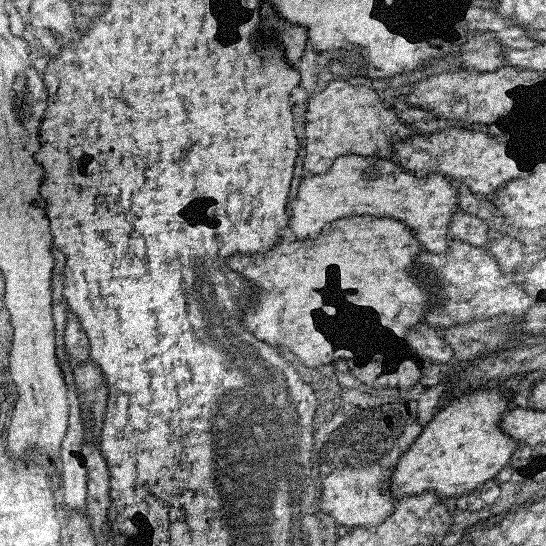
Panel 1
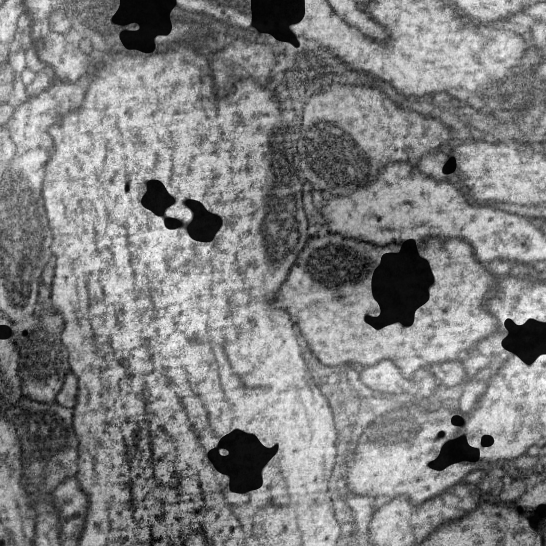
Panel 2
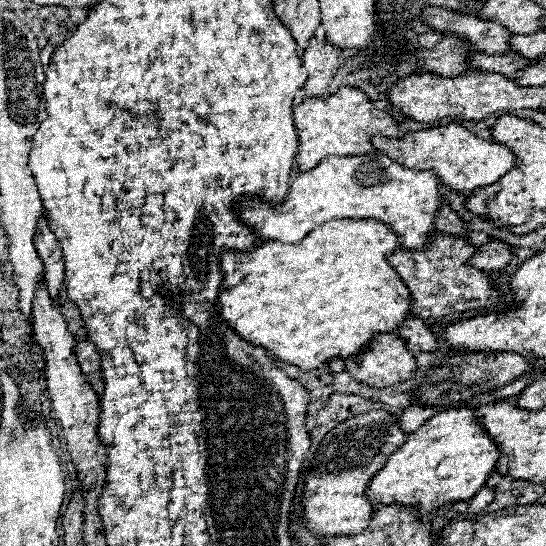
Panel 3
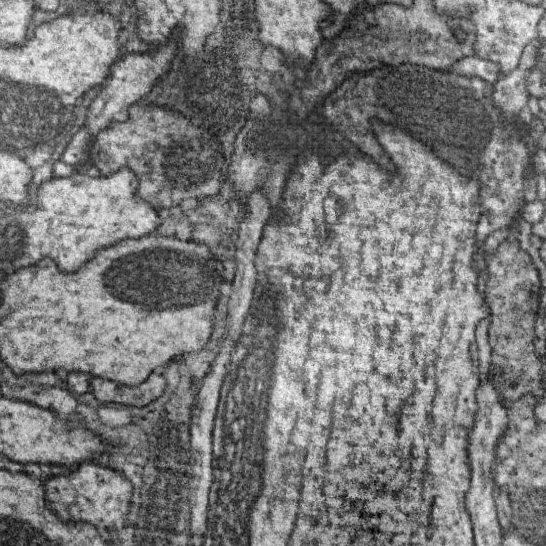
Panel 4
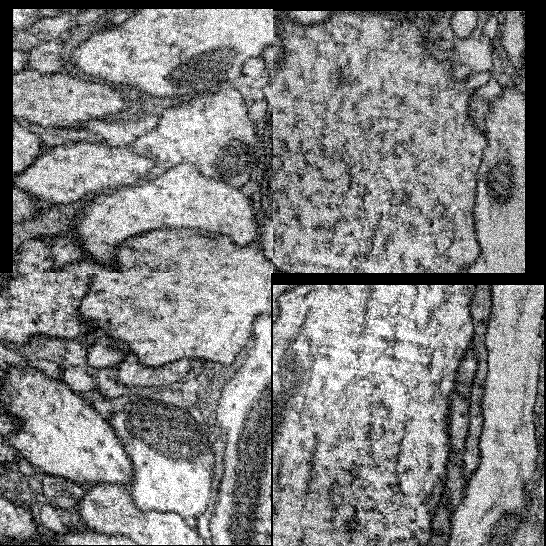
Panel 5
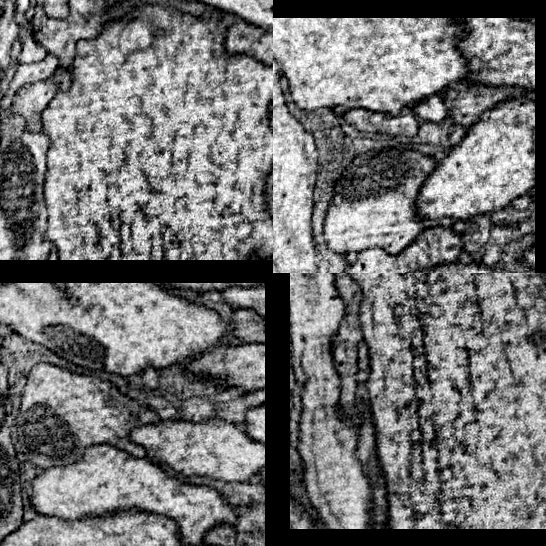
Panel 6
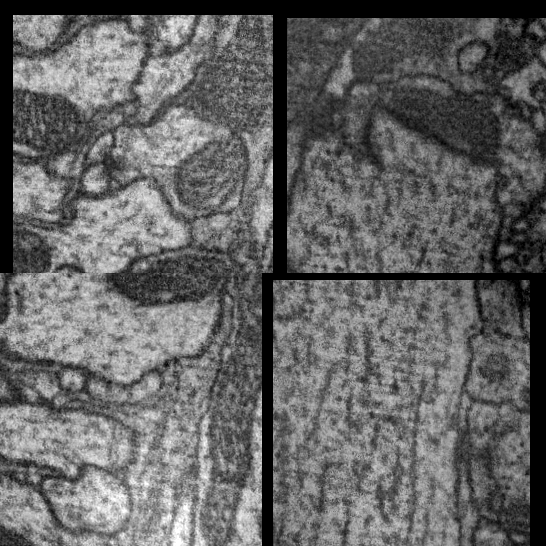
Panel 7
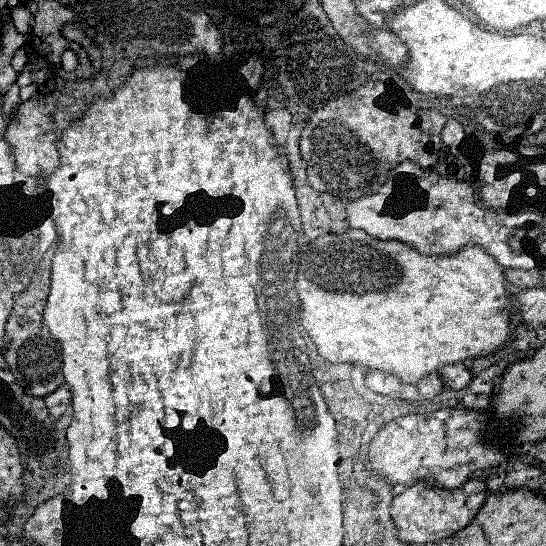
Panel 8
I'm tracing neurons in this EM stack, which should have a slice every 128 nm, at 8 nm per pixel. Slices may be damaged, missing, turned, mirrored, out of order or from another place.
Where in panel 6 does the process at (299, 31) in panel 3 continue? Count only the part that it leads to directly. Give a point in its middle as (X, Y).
(242, 39)

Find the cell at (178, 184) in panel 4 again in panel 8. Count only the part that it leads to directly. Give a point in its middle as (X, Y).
(360, 137)

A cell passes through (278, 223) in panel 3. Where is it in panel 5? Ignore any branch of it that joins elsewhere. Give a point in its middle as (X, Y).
(182, 198)

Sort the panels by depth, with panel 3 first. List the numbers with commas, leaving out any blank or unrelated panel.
3, 1, 5, 6, 2, 8, 7, 4

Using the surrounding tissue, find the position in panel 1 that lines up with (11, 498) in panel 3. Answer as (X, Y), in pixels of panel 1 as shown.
(11, 498)

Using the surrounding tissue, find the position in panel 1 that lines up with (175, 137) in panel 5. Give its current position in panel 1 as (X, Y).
(382, 128)

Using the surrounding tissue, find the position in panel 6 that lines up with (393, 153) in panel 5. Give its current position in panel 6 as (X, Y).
(129, 130)

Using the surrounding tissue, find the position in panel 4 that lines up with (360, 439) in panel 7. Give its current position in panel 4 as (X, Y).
(376, 432)

